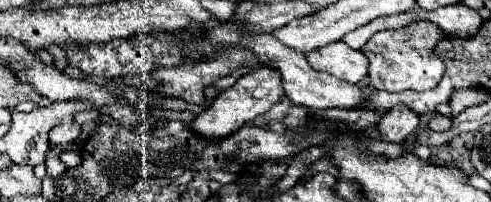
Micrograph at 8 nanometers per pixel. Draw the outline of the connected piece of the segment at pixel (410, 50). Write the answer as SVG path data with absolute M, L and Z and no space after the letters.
M420 20L394 30L376 32L366 44L364 54L370 60L368 76L374 88L400 92L400 90L432 90L444 76L442 60L432 52L442 40L442 32L436 24Z

